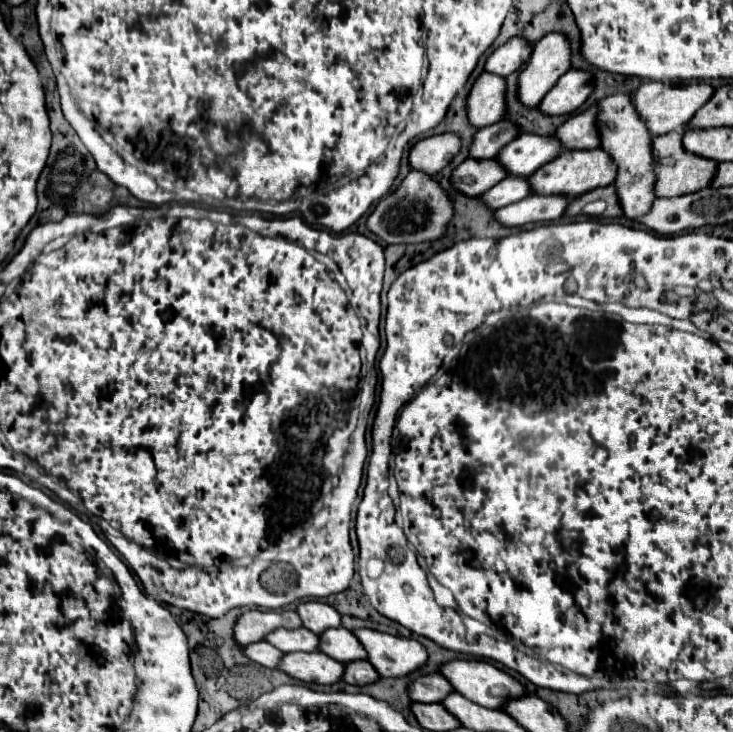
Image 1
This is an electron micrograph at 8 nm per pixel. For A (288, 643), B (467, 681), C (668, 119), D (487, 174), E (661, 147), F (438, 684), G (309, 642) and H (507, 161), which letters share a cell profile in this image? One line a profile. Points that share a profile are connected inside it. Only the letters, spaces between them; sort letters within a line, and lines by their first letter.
A G
B
C
D
E
F
H

